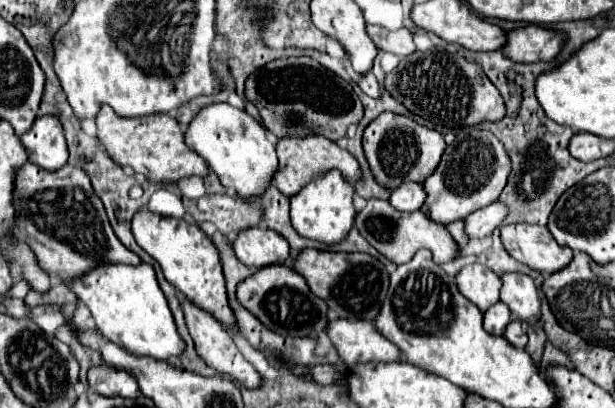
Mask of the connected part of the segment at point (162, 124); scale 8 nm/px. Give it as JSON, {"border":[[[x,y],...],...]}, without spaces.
{"border":[[[102,105],[96,117],[98,141],[118,163],[120,167],[128,167],[138,175],[144,175],[148,181],[178,181],[182,177],[208,175],[208,163],[192,149],[184,145],[184,131],[178,121],[166,113],[154,113],[150,117],[118,117],[110,105]]]}

